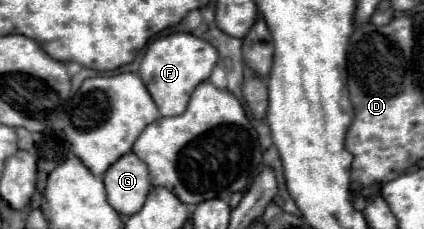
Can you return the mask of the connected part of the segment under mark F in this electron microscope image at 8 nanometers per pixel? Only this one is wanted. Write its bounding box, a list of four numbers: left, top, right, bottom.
[139,33,217,117]

